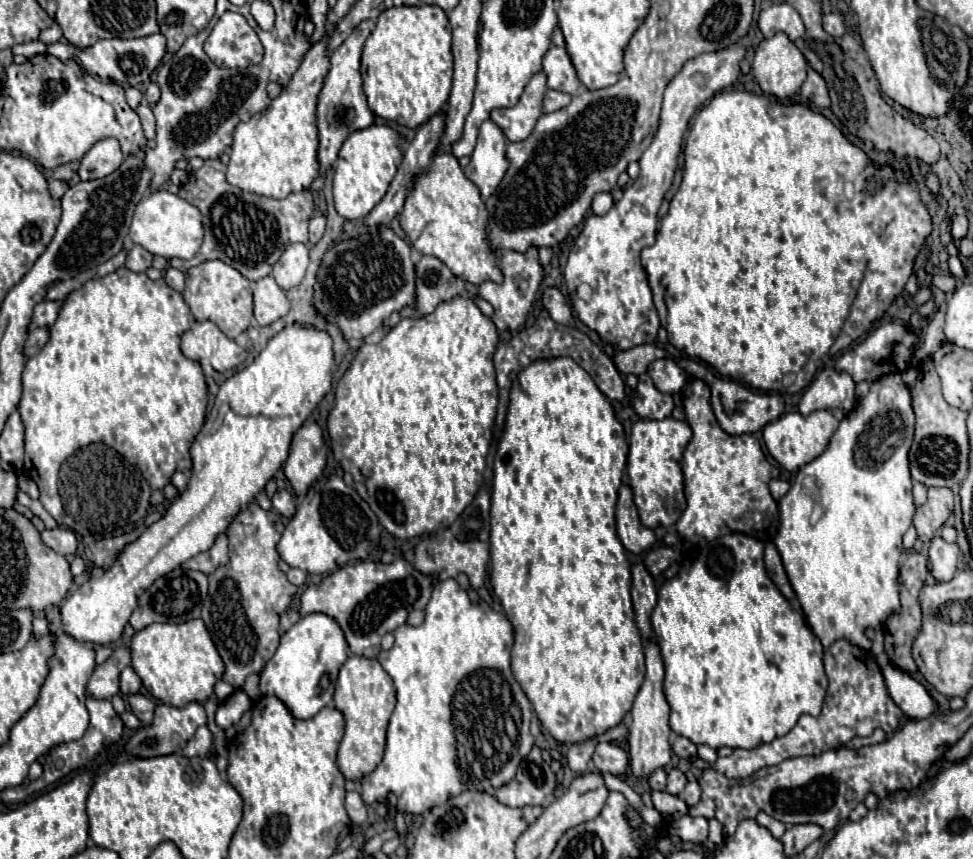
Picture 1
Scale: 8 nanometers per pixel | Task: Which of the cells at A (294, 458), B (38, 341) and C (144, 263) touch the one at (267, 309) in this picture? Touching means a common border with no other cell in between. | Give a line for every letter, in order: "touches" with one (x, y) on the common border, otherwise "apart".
A: apart
B: apart
C: apart

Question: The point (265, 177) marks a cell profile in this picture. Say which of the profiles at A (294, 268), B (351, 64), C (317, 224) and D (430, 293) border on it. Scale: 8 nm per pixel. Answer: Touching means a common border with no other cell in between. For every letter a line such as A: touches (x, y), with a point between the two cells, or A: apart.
A: apart
B: touches (316, 121)
C: apart
D: apart

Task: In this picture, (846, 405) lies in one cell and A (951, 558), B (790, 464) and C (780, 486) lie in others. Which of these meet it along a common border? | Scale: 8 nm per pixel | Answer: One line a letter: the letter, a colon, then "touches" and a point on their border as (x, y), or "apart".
A: apart
B: touches (819, 410)
C: apart

